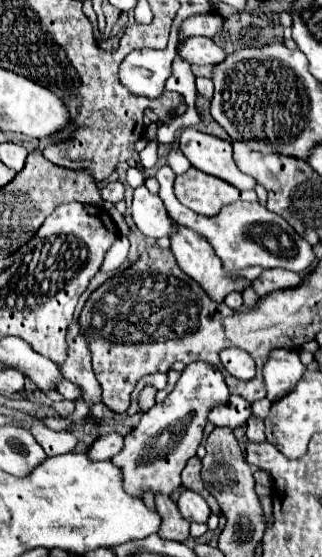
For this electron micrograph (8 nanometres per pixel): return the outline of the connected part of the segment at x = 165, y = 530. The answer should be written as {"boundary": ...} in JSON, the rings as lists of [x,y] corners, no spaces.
{"boundary":[[[155,495],[155,505],[159,515],[163,517],[163,525],[159,529],[159,537],[169,541],[185,541],[189,537],[189,521],[179,513],[177,503],[169,495]]]}

